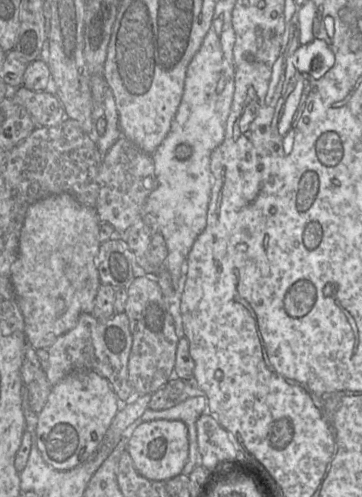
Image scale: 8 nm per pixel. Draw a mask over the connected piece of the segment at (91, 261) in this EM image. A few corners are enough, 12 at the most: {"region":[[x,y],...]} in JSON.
{"region":[[69,193],[27,209],[11,282],[48,349],[93,314],[96,210]]}

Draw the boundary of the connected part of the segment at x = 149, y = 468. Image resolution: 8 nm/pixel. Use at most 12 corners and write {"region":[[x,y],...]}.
{"region":[[177,420],[143,422],[127,444],[149,481],[182,474],[188,429]]}

